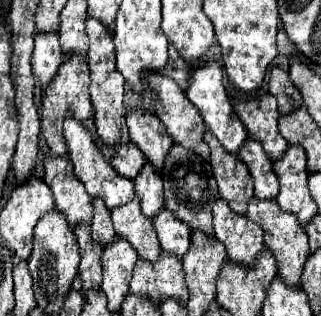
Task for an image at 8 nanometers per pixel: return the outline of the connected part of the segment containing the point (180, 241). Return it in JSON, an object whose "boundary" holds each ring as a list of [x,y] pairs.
{"boundary":[[[162,209],[154,217],[154,227],[162,245],[162,251],[184,255],[190,245],[190,229],[182,221],[176,221],[176,215],[170,213],[170,209]]]}

